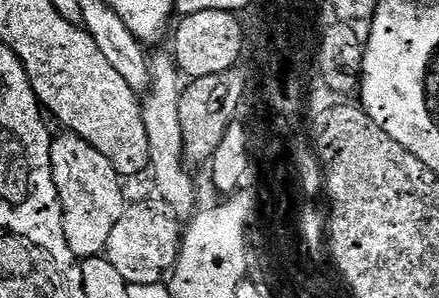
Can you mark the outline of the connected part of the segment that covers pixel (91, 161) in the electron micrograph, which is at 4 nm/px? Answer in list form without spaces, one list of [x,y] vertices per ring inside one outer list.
[[[71,130],[61,133],[61,136],[57,135],[52,141],[52,173],[67,211],[70,216],[72,212],[73,222],[80,227],[80,232],[84,235],[84,240],[74,244],[74,248],[81,257],[98,256],[105,251],[104,243],[111,241],[116,224],[124,218],[126,199],[124,200],[124,188],[120,185],[121,173],[107,153],[100,151],[91,141]]]

